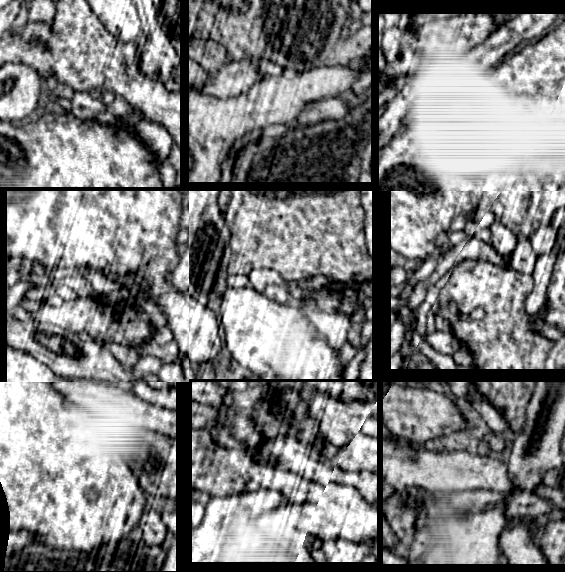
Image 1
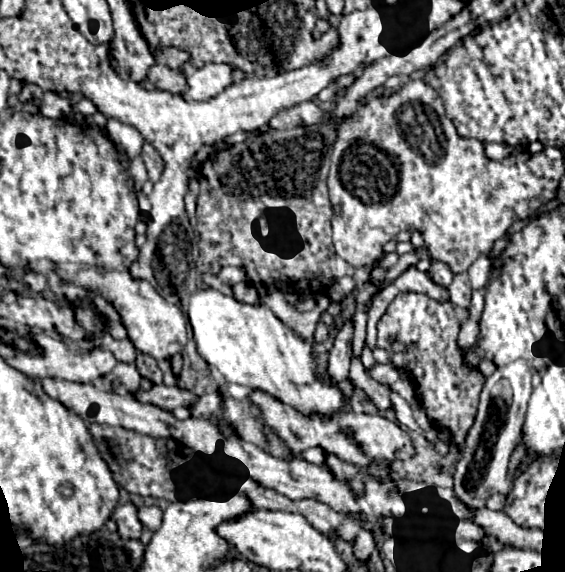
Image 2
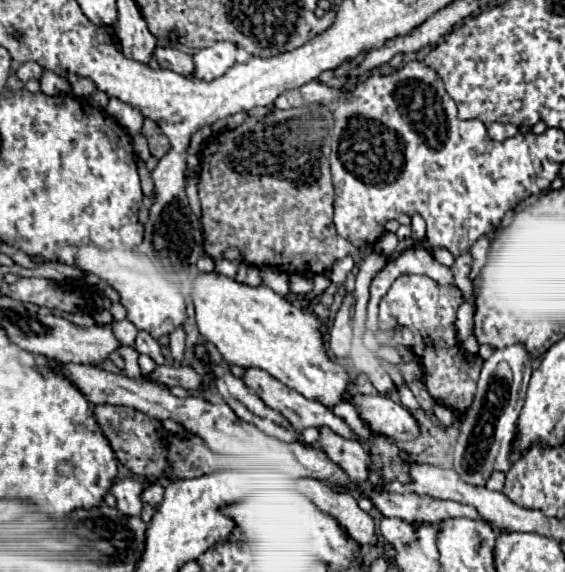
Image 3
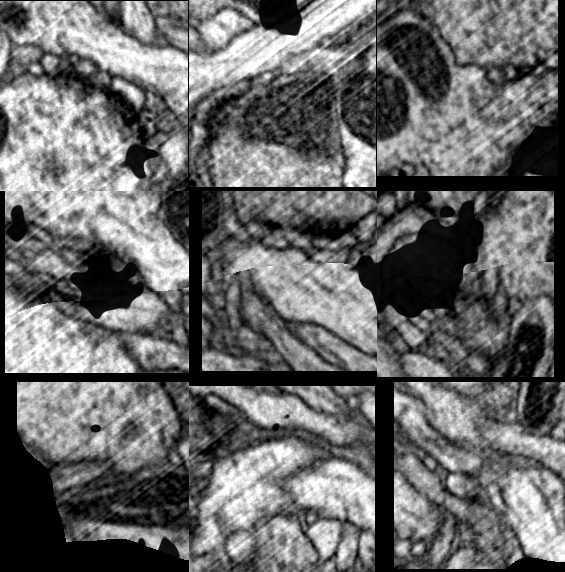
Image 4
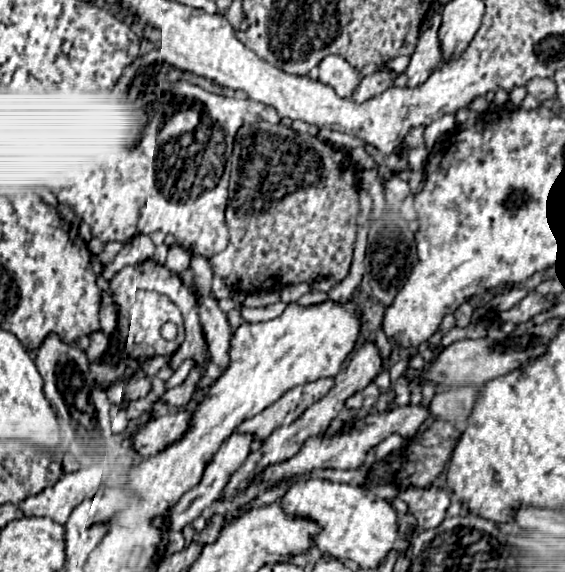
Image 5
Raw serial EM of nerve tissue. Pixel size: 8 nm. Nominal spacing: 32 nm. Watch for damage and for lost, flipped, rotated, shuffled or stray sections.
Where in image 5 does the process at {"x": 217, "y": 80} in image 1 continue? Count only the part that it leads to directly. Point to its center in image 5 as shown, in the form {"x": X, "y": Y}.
{"x": 333, "y": 71}

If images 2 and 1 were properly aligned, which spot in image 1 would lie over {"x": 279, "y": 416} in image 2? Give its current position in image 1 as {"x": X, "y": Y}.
{"x": 322, "y": 410}

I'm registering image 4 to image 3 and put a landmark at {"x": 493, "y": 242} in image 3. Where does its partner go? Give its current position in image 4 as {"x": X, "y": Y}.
{"x": 492, "y": 196}

